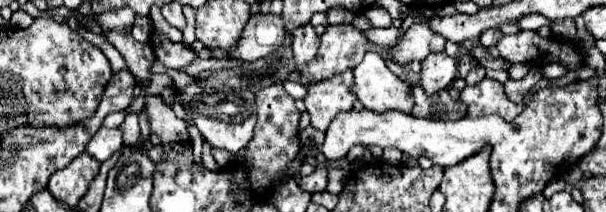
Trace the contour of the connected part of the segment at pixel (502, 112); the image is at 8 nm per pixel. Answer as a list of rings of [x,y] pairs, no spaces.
[[[485,77],[479,85],[465,87],[461,91],[461,99],[459,101],[463,105],[467,105],[467,115],[469,117],[481,117],[481,115],[493,113],[493,115],[503,117],[505,121],[513,121],[525,109],[525,105],[533,97],[533,93],[549,85],[549,79],[543,77],[527,93],[527,99],[523,103],[511,103],[511,99],[507,99],[501,83]]]

